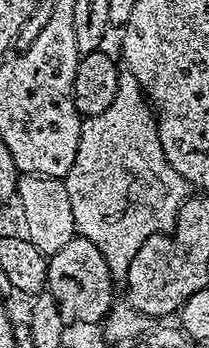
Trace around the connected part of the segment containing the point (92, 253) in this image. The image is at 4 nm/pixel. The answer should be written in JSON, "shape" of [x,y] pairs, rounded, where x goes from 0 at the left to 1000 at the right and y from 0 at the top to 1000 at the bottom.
{"shape":[[[359,675],[301,713],[230,739],[225,770],[220,830],[254,845],[311,931],[359,922],[469,934],[507,917],[550,868],[531,845],[550,810],[498,736],[445,695],[426,695],[402,678]]]}

